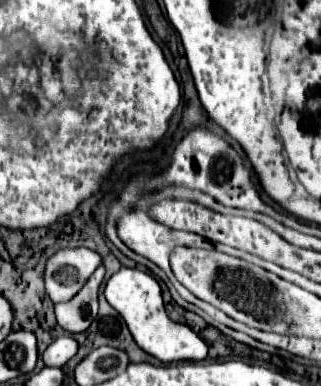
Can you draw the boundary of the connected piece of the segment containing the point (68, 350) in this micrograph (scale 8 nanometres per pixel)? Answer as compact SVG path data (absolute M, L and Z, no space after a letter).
M58 336L42 354L42 360L46 366L58 366L62 368L78 350L78 342L72 336Z

